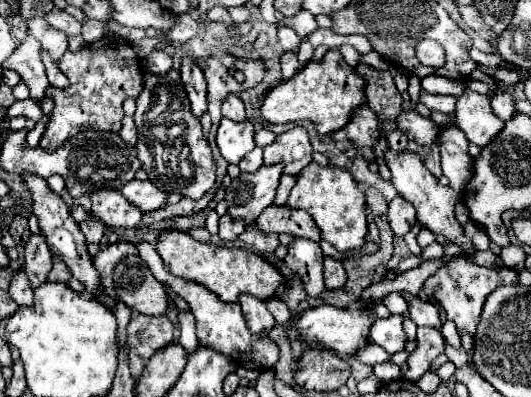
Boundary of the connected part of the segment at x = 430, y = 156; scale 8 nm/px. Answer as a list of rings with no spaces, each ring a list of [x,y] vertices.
[[[409,142],[407,144],[407,152],[415,152],[421,156],[425,168],[435,176],[439,178],[441,176],[441,164],[439,164],[439,142],[435,142],[431,148],[421,148],[419,144],[413,144]]]

